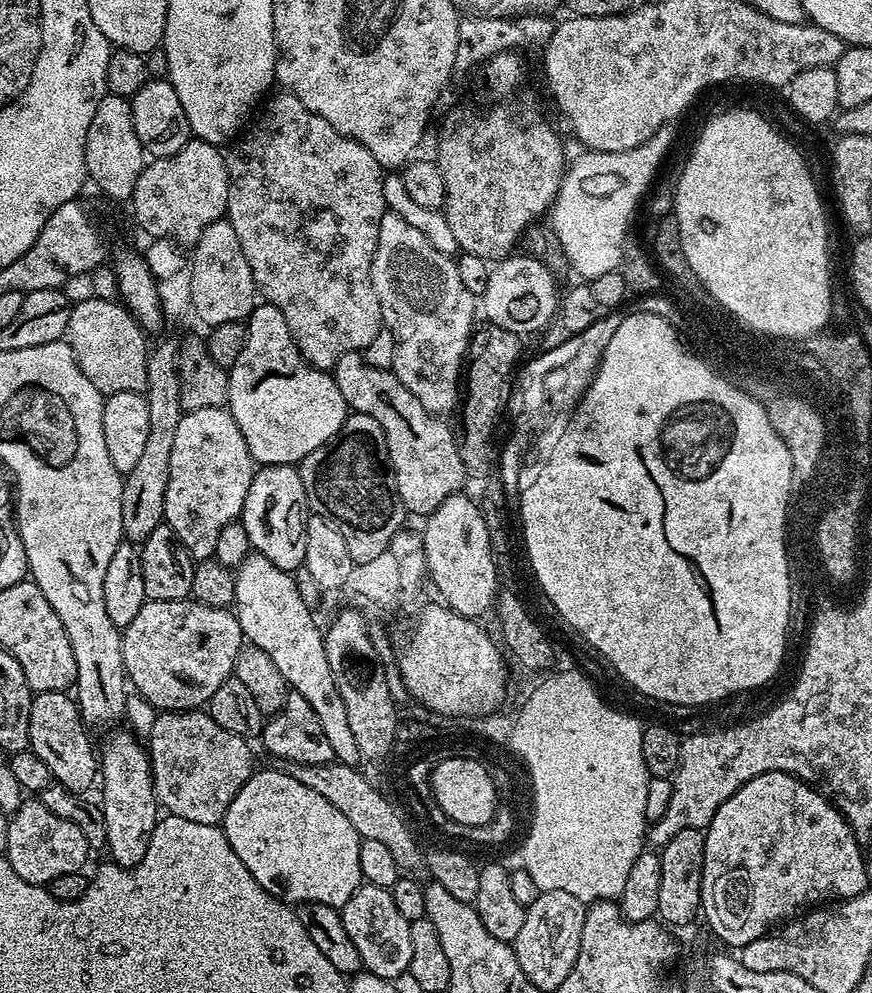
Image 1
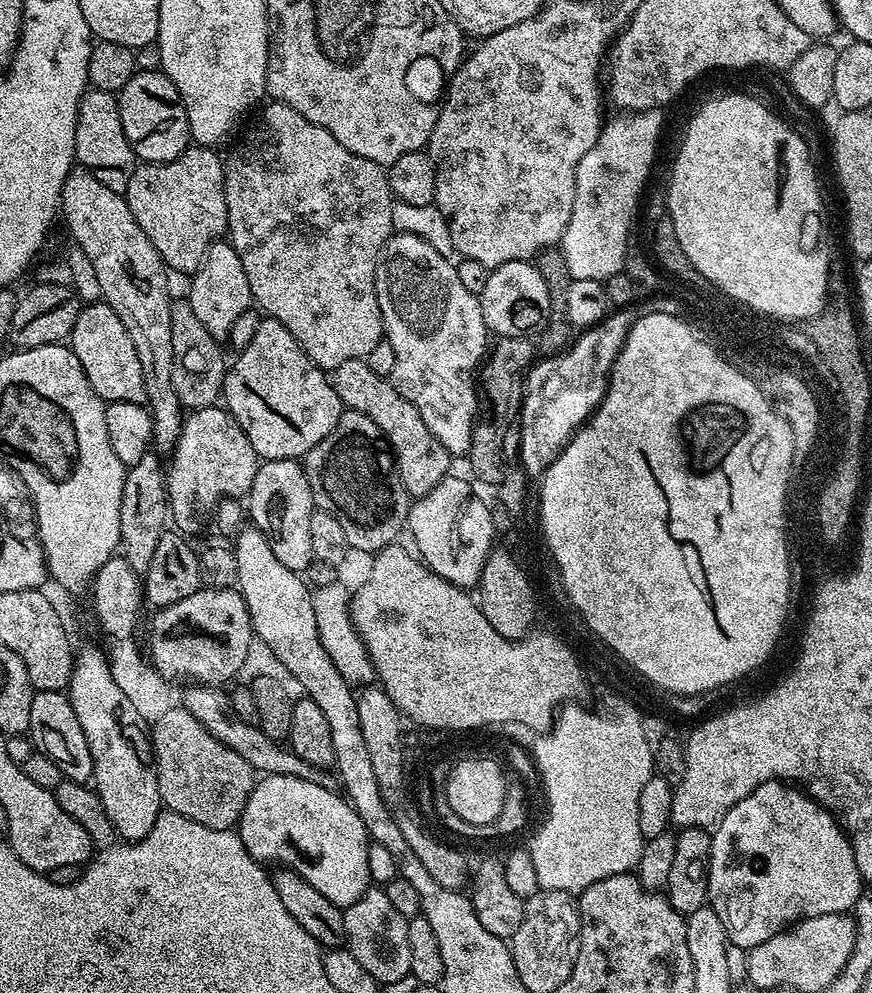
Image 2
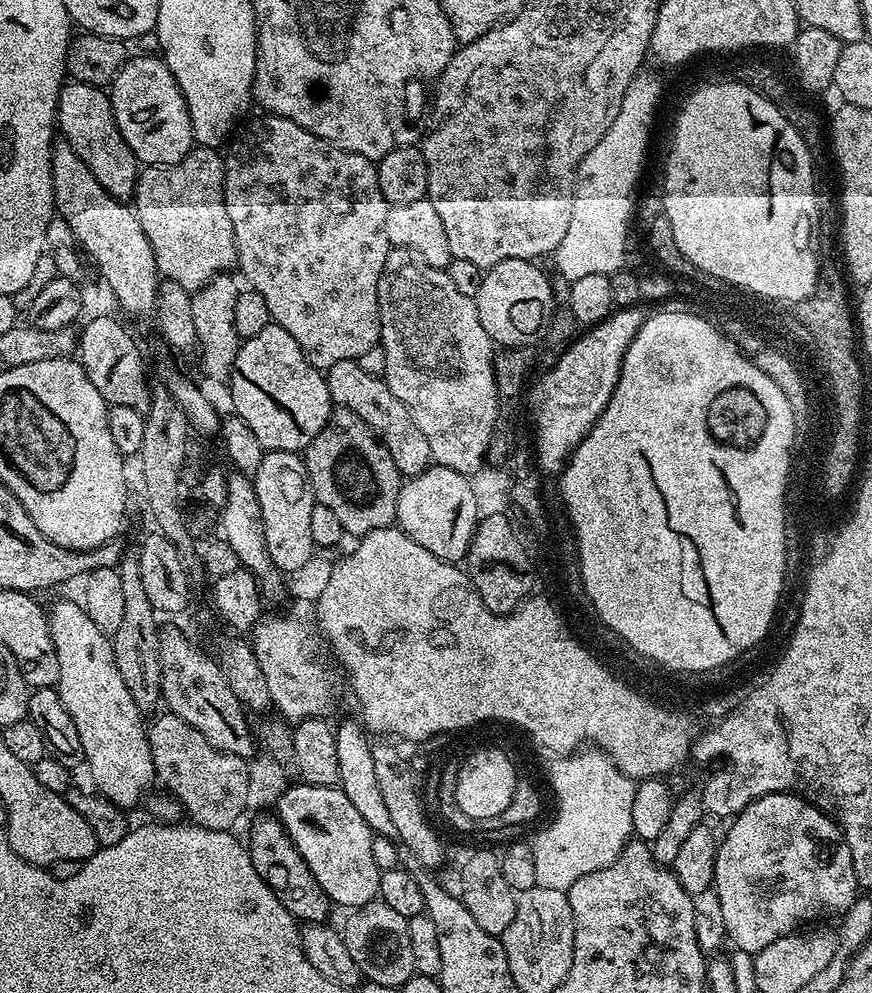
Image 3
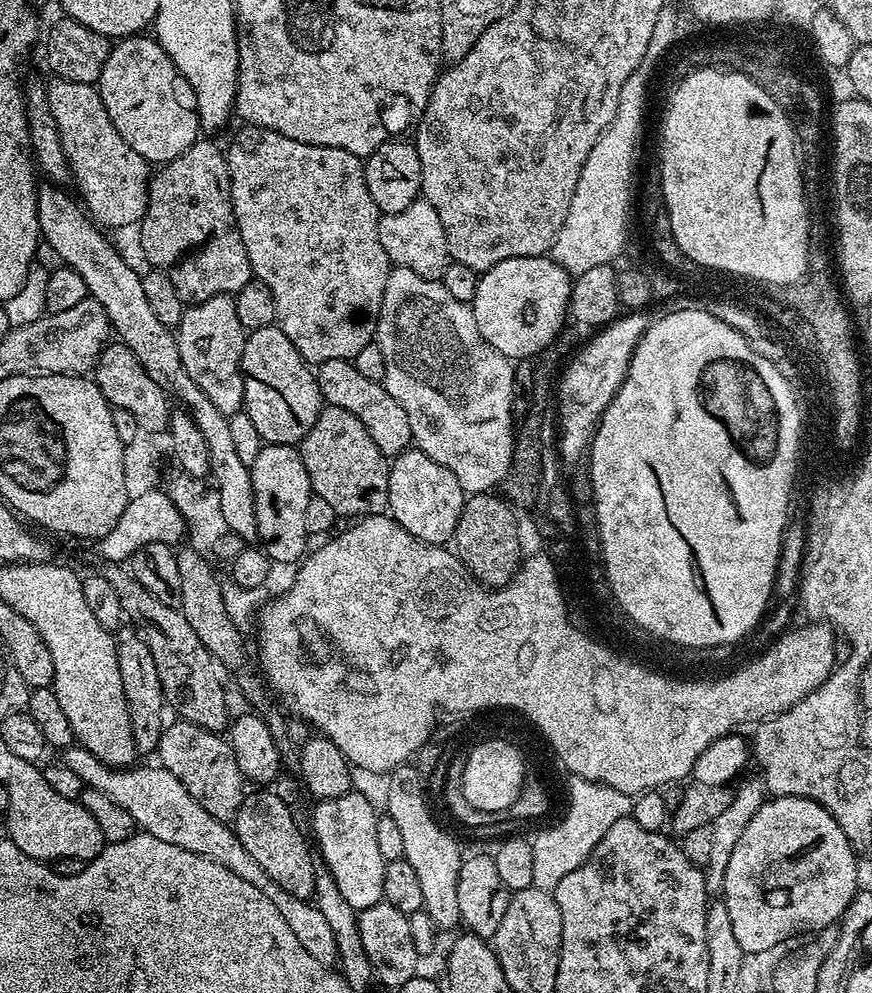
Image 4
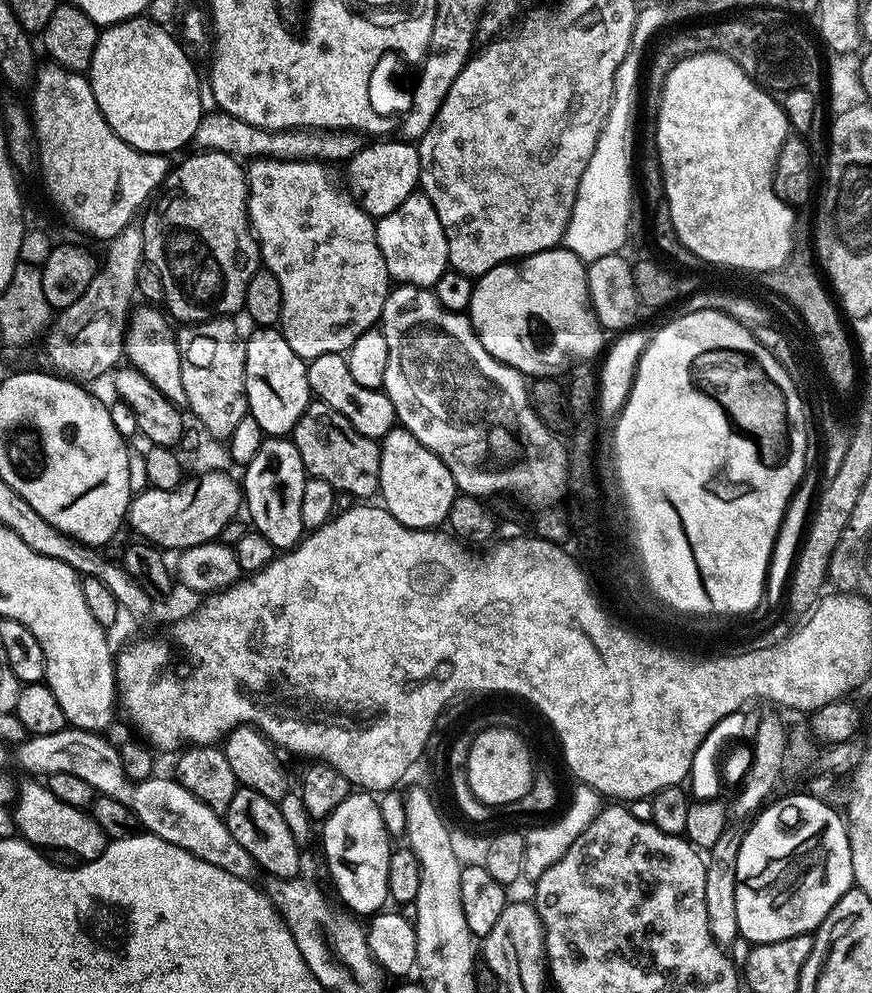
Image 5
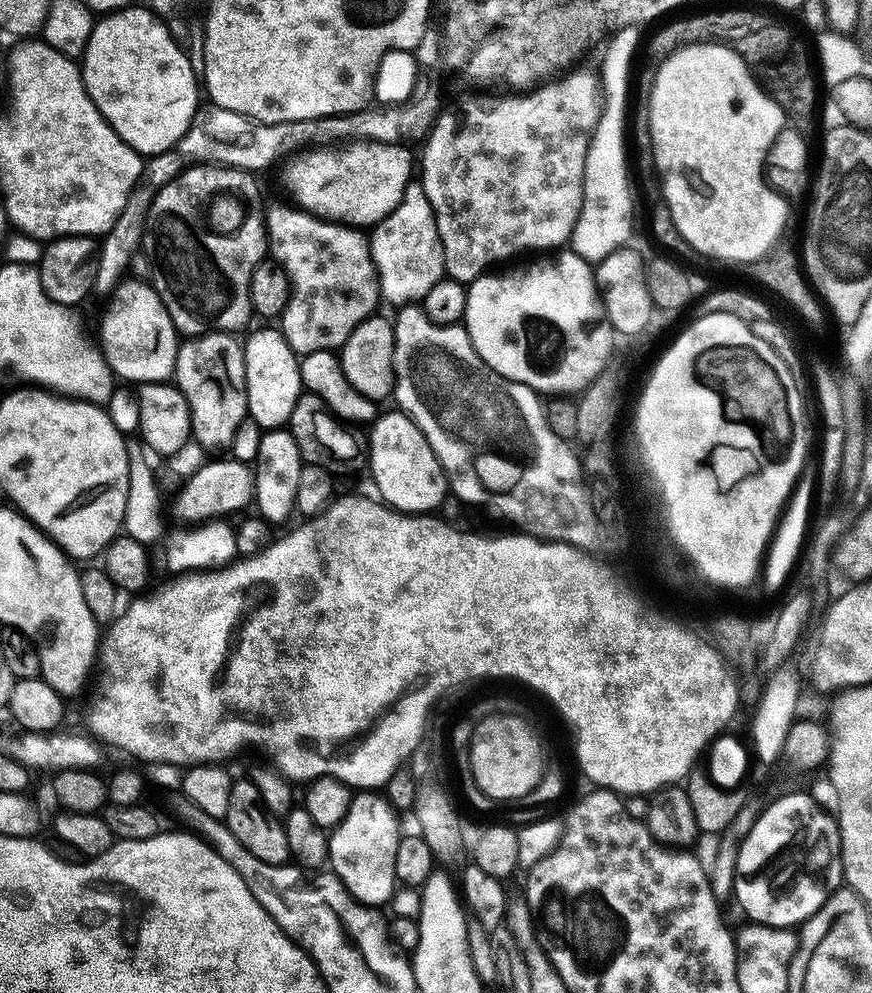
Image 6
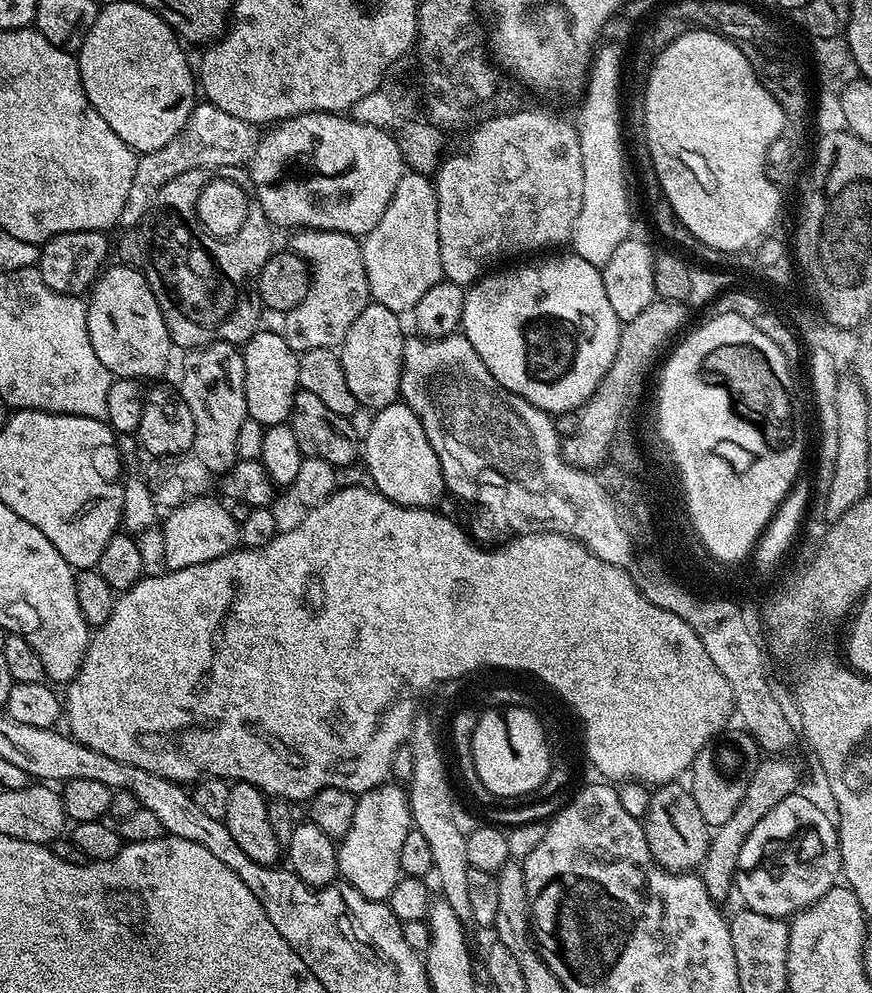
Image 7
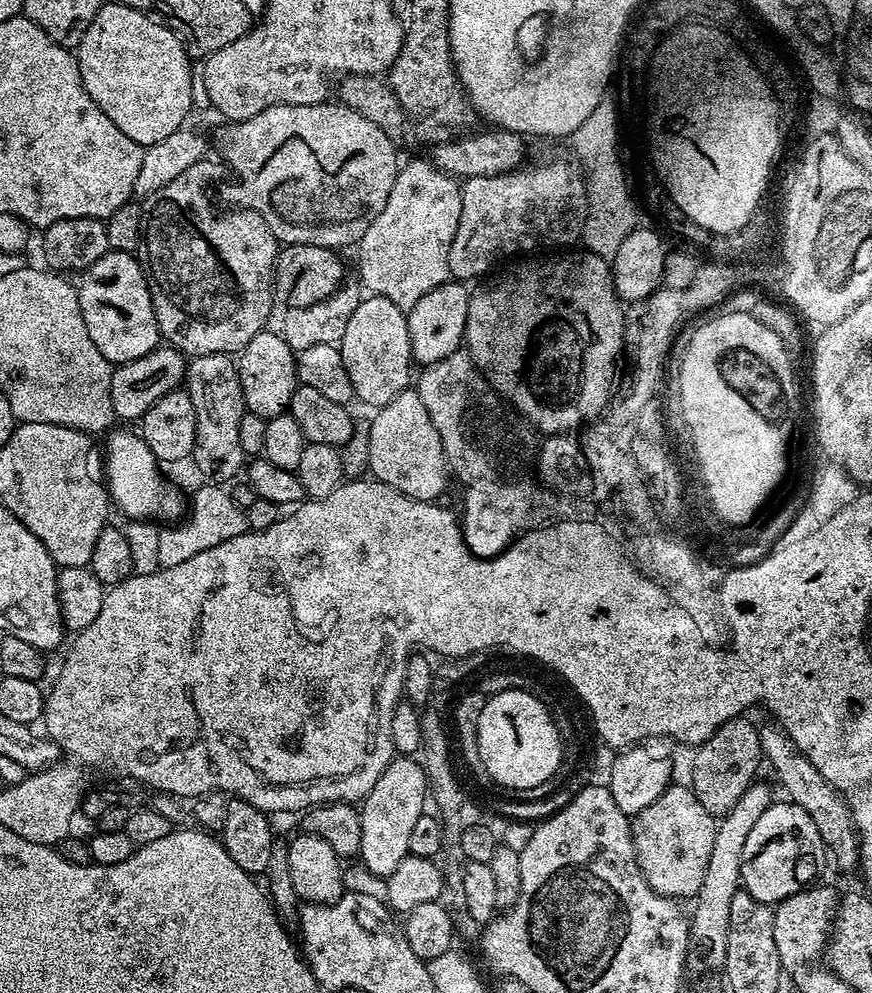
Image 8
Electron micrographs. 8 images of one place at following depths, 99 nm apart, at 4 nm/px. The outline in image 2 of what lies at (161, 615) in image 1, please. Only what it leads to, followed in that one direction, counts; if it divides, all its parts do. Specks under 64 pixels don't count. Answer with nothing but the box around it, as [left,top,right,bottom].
[146,586,254,686]

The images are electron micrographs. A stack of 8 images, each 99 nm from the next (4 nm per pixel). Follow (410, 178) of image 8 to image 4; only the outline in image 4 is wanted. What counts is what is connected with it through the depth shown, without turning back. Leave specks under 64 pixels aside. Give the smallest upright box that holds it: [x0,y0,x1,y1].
[378,198,450,280]

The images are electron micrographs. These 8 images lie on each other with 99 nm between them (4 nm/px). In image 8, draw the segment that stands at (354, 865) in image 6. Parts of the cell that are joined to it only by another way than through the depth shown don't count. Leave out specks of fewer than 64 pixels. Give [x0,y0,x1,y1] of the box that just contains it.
[358,754,429,878]

